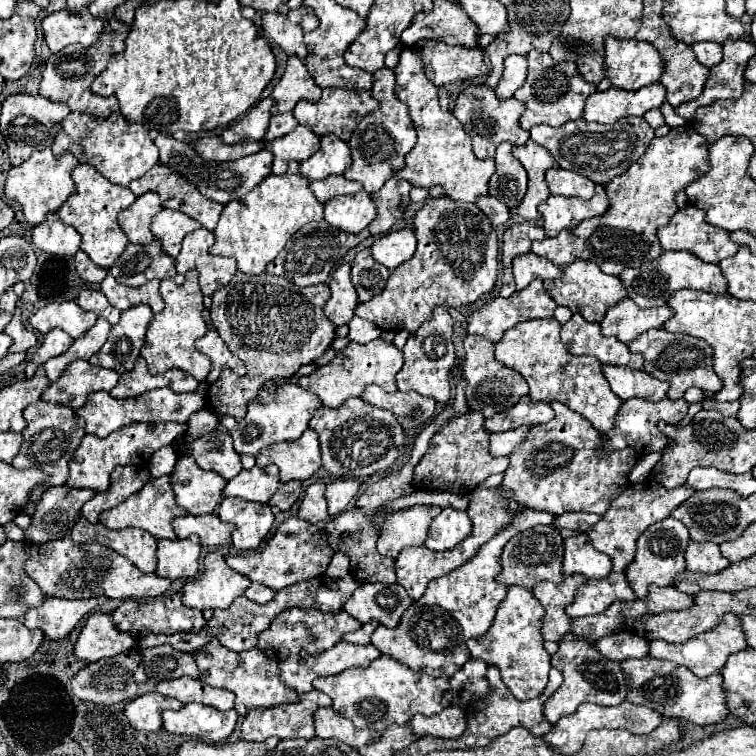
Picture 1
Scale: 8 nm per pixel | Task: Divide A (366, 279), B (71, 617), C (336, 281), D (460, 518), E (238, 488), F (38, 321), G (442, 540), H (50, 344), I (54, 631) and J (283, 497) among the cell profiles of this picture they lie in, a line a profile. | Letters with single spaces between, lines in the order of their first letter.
A
B I
C
D G
E
F
H
J

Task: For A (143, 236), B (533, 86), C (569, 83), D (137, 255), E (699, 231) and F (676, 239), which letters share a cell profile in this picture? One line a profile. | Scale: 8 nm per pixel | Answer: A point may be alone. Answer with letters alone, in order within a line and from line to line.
A
B C
D
E F

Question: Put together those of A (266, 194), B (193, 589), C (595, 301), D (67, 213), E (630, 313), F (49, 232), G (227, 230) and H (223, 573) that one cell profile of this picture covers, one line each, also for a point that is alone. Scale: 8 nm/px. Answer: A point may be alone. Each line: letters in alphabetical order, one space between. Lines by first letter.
A G
B H
C
D
E
F

